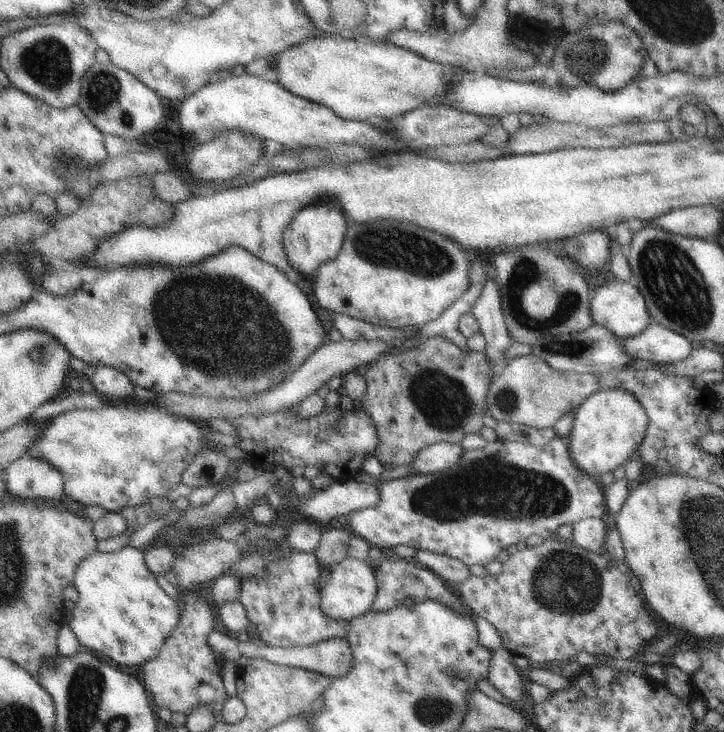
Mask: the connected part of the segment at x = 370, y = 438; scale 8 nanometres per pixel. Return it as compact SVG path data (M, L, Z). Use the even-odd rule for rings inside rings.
M300 404L288 411L281 411L262 417L239 417L231 422L238 430L241 440L238 445L245 453L252 453L252 442L266 444L268 450L275 454L276 464L290 471L296 466L307 467L314 465L321 471L335 478L335 481L349 481L362 470L362 464L368 456L373 454L377 446L377 433L368 414L354 408L348 414L342 413L340 406L336 410L324 408L321 414L302 421L296 417L296 410Z

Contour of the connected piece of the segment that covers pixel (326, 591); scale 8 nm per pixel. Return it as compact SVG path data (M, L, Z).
M344 558L331 572L330 580L321 590L321 610L328 617L350 623L352 619L365 614L374 603L377 594L375 572L364 560Z

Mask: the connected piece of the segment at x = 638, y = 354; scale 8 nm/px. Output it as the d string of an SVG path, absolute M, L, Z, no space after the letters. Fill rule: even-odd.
M650 324L639 336L623 340L627 354L634 360L672 365L687 360L695 345L684 336L657 324Z

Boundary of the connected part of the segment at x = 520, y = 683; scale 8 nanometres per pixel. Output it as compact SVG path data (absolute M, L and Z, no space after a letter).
M504 648L493 651L487 680L510 701L520 701L525 693L526 680L511 662L510 652Z

